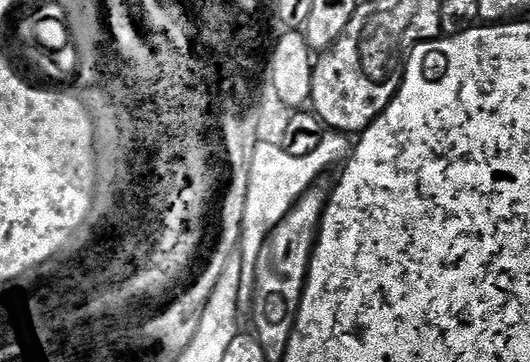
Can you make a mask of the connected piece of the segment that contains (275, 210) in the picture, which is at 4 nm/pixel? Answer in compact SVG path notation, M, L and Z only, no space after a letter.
M329 131L322 137L318 148L310 154L299 157L286 154L279 143L260 142L254 150L254 158L250 167L248 189L246 190L246 210L242 213L242 230L240 231L240 246L238 259L242 262L242 286L240 287L241 303L251 303L256 295L256 267L262 254L262 246L266 246L266 238L290 214L290 210L317 183L316 180L327 168L349 155L350 140L345 133Z

